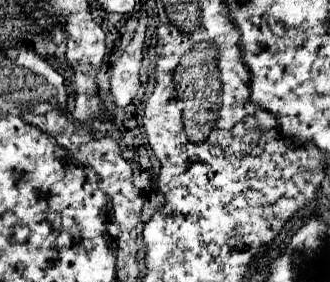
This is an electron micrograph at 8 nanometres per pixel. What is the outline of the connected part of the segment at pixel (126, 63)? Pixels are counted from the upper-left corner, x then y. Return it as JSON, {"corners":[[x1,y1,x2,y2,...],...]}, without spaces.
{"corners":[[139,22,137,28,134,39,126,47,124,55,110,67,110,71,112,71,110,93,118,107,130,105,140,89,140,67,142,67,146,22]]}

